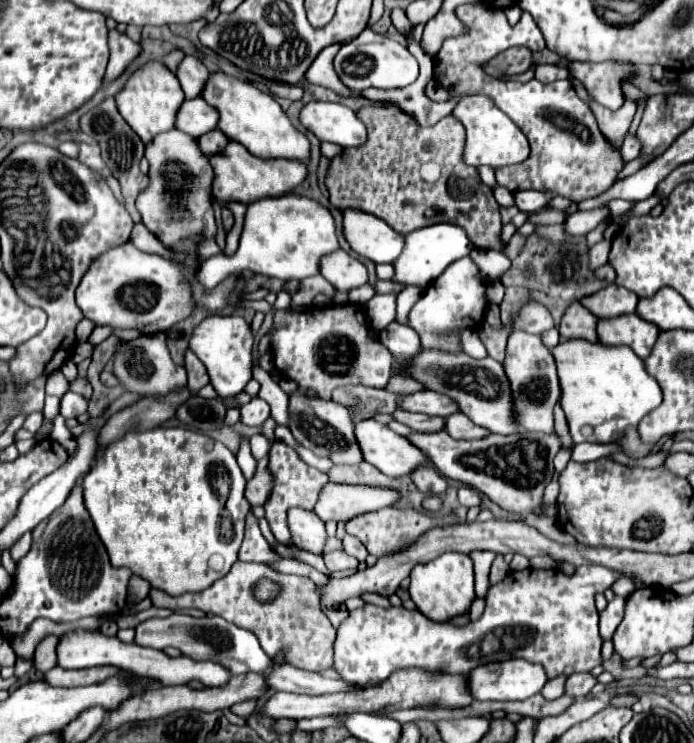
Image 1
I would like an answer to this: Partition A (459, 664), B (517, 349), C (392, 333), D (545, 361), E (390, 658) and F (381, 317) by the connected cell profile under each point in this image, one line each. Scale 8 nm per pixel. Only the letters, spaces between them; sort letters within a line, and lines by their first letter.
A E
B D
C
F

